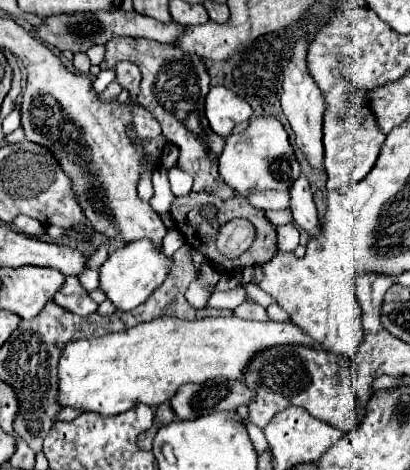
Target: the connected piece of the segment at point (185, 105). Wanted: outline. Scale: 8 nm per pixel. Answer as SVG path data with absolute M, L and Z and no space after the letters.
M115 37L115 39L107 41L105 47L107 47L107 51L105 51L105 59L101 61L101 69L113 69L119 61L131 61L139 67L143 79L141 79L141 93L139 93L137 101L153 113L153 117L159 121L167 141L171 141L173 145L179 147L181 155L179 155L177 167L181 171L187 171L187 173L193 175L193 179L195 179L193 189L195 191L207 191L207 193L221 197L221 199L233 197L235 191L219 177L219 171L217 171L217 159L219 159L219 155L225 147L225 139L219 137L207 125L207 117L205 117L205 97L207 97L207 91L209 91L211 77L207 73L203 59L191 57L191 53L179 53L179 49L175 49L175 43L157 43L157 41L151 41L151 39L135 39L135 37Z

